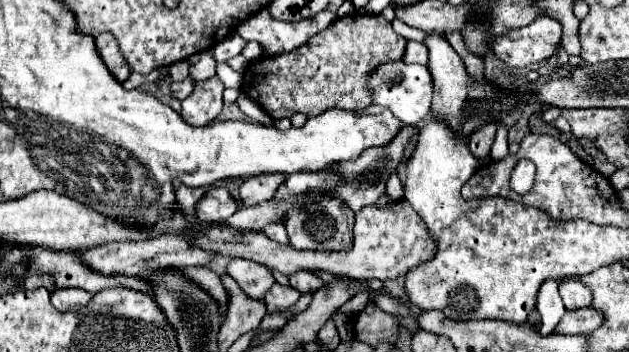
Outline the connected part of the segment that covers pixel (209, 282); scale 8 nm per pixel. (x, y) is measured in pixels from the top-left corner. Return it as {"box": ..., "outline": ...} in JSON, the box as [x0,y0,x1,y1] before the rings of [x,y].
{"box":[182,267,230,315],"outline":[[[182,267],[182,273],[186,273],[186,277],[190,277],[190,281],[194,281],[196,285],[202,285],[202,289],[206,289],[206,293],[210,293],[210,297],[218,299],[218,305],[222,305],[222,315],[226,313],[230,295],[226,291],[226,287],[222,285],[220,277],[208,269],[208,267]]]}

